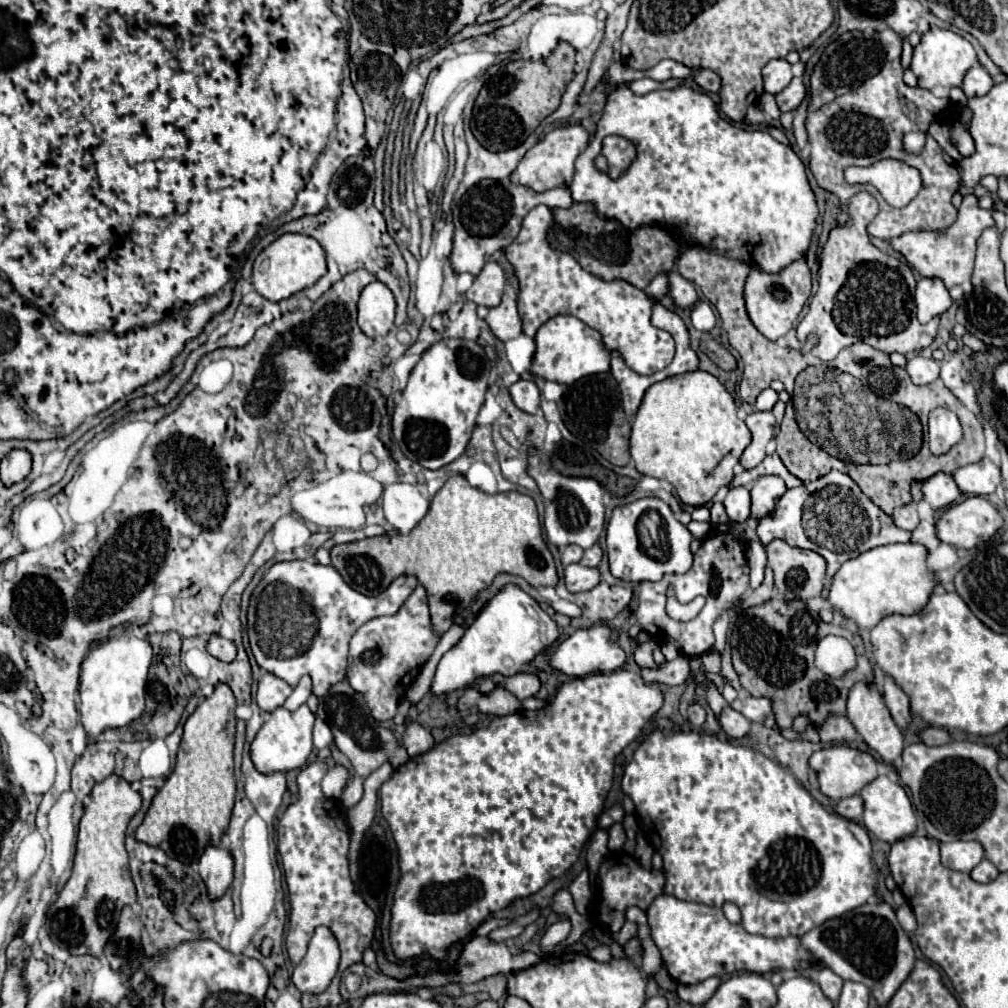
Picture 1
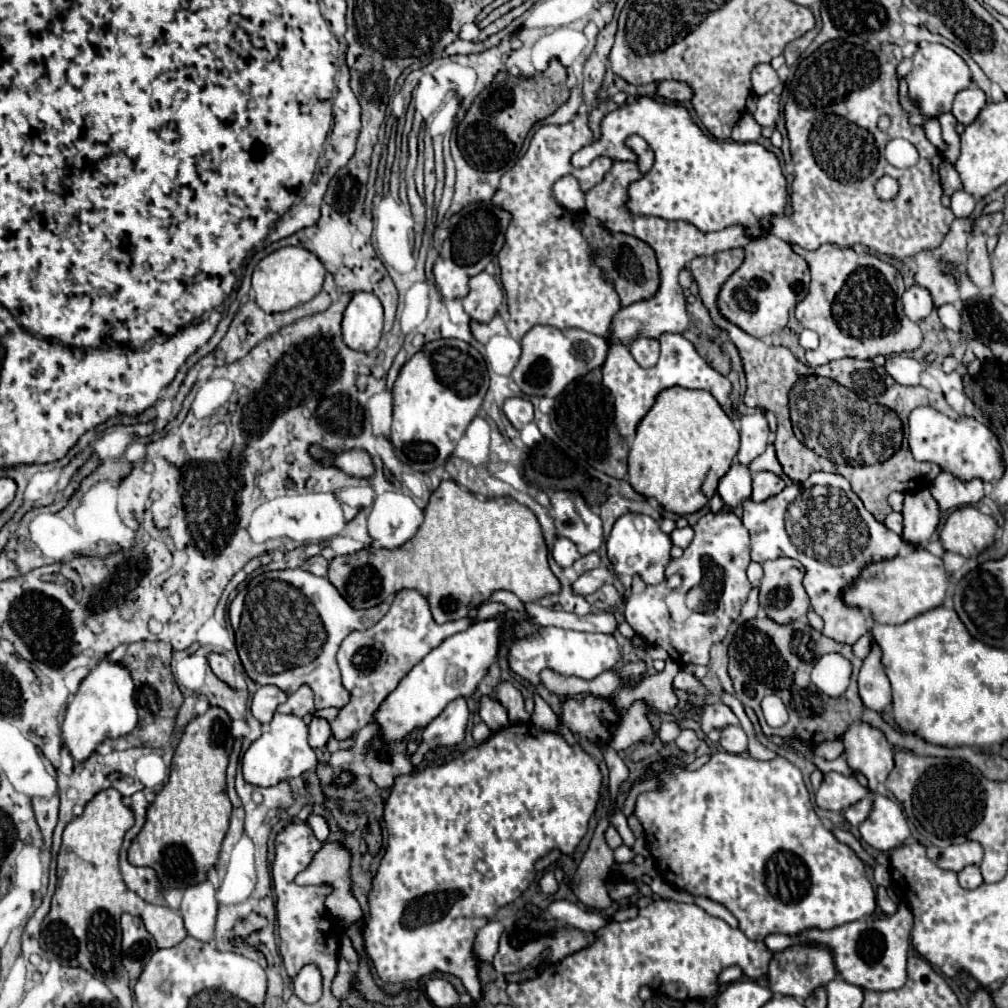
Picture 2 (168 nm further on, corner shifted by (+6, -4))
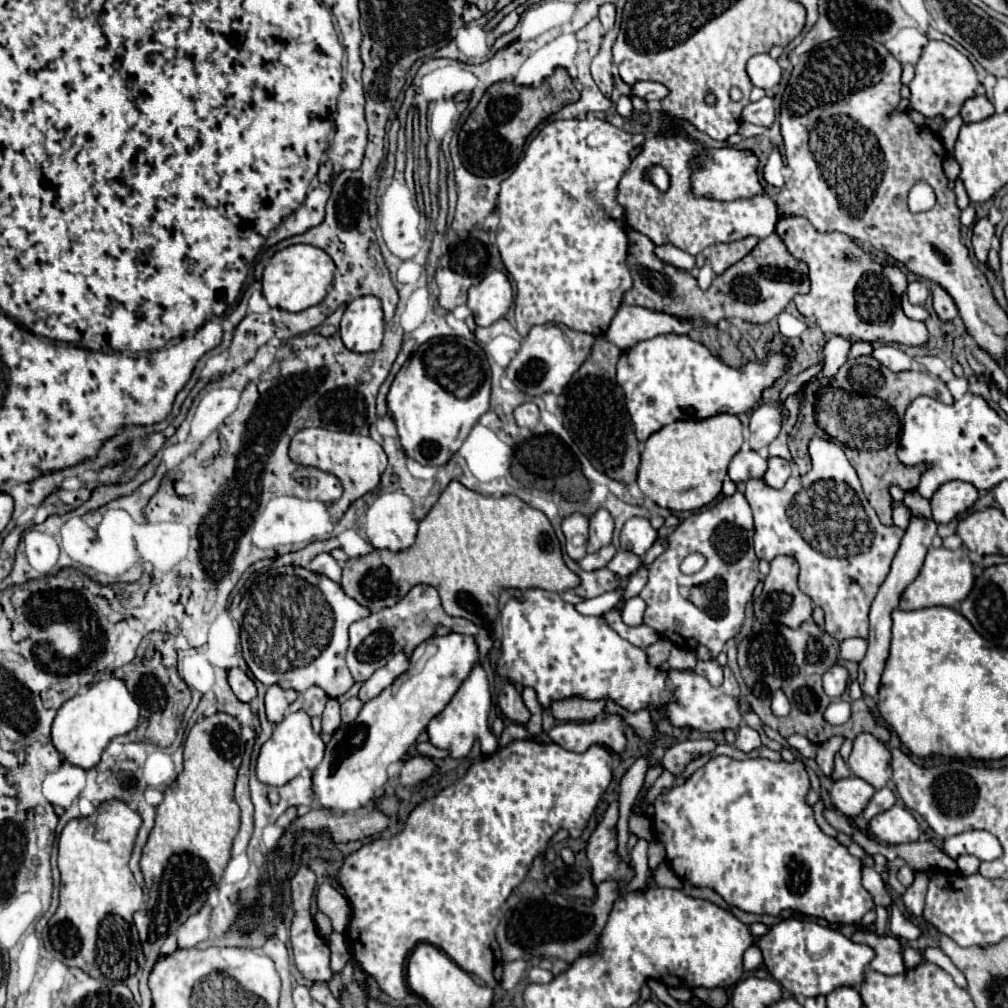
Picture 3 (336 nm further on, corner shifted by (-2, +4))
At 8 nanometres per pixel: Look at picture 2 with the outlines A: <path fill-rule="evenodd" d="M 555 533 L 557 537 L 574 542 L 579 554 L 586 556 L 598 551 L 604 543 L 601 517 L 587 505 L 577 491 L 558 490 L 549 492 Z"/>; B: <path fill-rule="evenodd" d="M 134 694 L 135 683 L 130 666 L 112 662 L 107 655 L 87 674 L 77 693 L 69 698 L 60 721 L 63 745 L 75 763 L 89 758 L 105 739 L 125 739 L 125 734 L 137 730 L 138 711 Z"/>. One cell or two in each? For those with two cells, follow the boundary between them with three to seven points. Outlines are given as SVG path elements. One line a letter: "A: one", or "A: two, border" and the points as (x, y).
A: one
B: one

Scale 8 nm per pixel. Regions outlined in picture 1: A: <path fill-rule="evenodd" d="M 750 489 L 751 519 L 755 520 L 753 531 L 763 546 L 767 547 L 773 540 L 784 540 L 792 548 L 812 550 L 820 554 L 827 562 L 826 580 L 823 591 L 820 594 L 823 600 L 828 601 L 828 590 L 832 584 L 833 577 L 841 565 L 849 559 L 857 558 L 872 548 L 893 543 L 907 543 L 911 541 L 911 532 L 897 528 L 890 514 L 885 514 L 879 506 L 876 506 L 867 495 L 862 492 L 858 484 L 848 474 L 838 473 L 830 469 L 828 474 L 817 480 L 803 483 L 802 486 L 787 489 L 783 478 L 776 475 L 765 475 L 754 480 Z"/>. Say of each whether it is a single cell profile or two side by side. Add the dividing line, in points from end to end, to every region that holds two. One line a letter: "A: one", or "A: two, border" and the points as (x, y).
A: two, border (788, 489), (780, 497), (775, 507), (756, 521)

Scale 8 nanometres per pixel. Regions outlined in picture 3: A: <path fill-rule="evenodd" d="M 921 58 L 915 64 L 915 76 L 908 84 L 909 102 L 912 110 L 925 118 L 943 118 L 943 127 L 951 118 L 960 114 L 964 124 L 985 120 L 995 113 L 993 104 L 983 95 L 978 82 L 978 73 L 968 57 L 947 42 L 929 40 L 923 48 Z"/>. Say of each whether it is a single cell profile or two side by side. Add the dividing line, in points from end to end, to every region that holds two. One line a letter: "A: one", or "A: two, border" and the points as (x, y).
A: two, border (981, 93), (967, 99), (960, 107), (960, 113)

